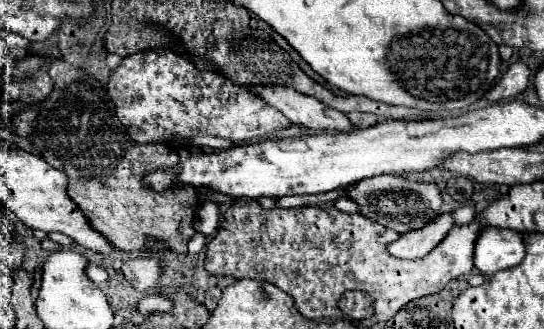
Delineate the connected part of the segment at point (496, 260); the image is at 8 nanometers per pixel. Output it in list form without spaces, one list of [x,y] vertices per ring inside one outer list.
[[[484,226],[474,242],[474,266],[484,276],[520,264],[524,254],[522,234],[510,228]]]

